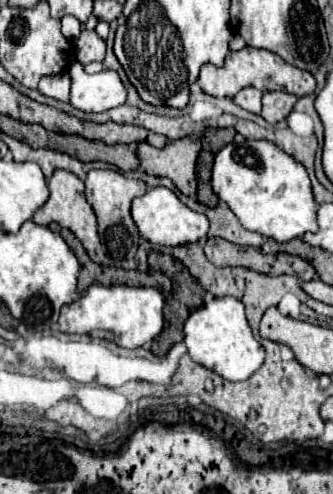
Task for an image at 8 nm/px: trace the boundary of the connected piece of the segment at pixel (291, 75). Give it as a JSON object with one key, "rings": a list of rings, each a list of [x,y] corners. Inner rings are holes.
{"rings":[[[244,47],[240,51],[232,51],[222,67],[214,67],[212,63],[202,65],[202,71],[196,81],[204,93],[212,97],[234,97],[242,87],[256,87],[260,91],[286,91],[296,97],[304,97],[314,93],[316,81],[312,73],[298,69],[294,65],[284,63],[276,53],[266,51],[266,49],[254,49],[254,47]]]}

